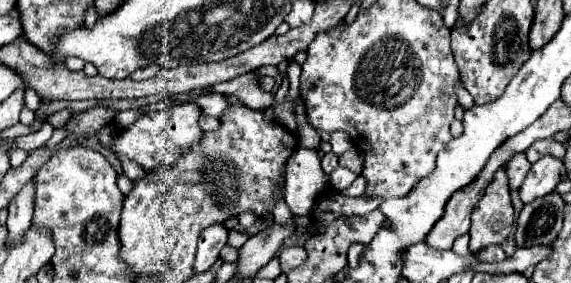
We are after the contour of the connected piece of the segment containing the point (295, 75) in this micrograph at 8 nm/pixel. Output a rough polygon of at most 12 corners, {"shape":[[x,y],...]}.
{"shape":[[288,60],[288,82],[290,90],[298,94],[300,64]]}

